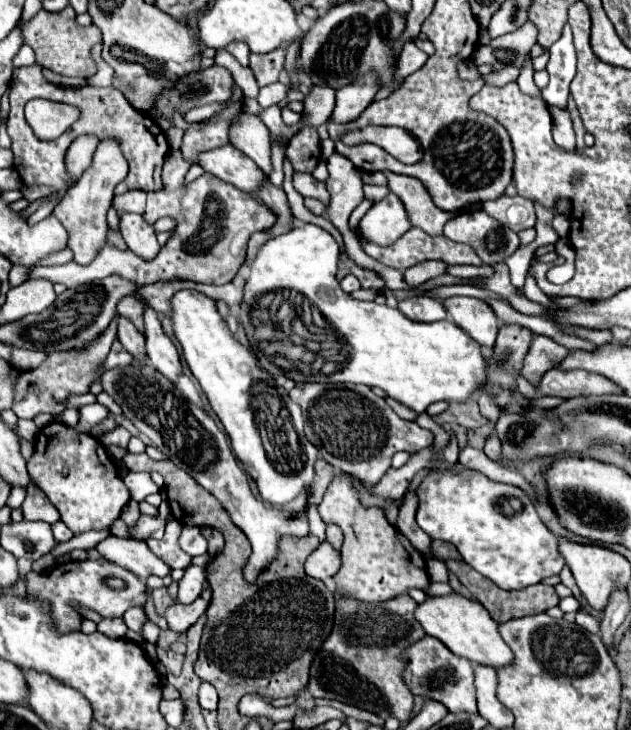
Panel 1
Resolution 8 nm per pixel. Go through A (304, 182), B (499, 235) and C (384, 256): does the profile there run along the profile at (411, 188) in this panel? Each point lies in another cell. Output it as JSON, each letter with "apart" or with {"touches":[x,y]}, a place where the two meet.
{"A":"apart","B":{"touches":[446,222]},"C":{"touches":[426,232]}}

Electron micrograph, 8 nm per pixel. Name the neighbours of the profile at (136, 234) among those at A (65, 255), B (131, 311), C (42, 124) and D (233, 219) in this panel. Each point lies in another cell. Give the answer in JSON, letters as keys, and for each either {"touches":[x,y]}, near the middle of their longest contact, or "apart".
{"A":"apart","B":"apart","C":"apart","D":{"touches":[142,257]}}

